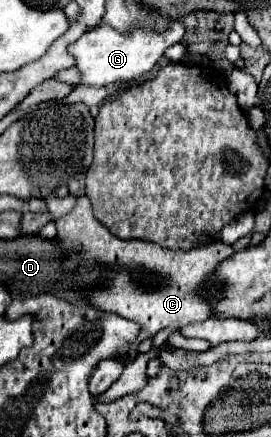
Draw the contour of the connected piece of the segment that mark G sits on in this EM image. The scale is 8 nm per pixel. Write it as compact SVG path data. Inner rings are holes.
M101 23L99 29L83 33L75 43L69 47L69 55L75 59L75 69L81 73L81 81L73 87L107 87L109 83L129 83L139 79L141 75L149 73L157 61L163 57L165 49L179 43L181 37L185 35L185 25L183 23L173 23L167 31L163 33L153 33L153 31L143 31L135 29L129 35L121 35L107 23ZM133 37L139 37L139 45Z

